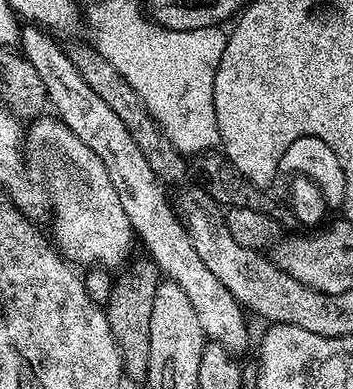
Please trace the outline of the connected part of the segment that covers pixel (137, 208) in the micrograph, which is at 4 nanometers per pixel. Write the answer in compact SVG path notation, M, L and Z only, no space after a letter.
M26 24L20 30L19 49L31 67L39 71L39 79L43 79L45 96L52 112L102 160L136 238L140 244L142 241L146 245L146 254L156 263L158 272L166 280L183 288L191 307L195 307L195 313L199 316L201 332L212 344L222 346L232 355L239 355L249 343L246 312L200 258L180 214L163 189L162 180L151 169L127 127L123 127L119 115L115 115L115 111L111 111L111 107L107 107L107 103L103 103L103 99L87 87L83 75L75 71L68 52L60 49L48 36L52 37L44 28Z

